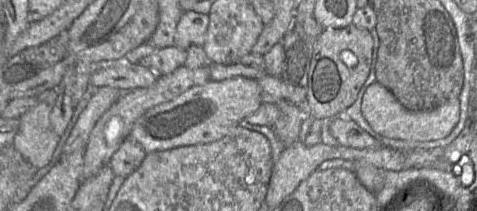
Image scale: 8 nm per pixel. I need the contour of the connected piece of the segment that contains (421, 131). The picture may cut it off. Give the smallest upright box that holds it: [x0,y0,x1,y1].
[361,82,459,141]

